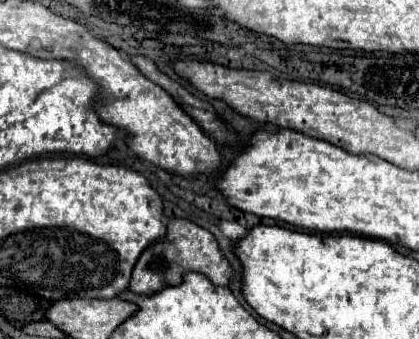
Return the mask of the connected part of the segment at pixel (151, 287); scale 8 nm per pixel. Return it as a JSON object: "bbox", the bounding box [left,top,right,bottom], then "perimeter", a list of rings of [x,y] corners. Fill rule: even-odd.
{"bbox":[129,219,233,295],"perimeter":[[[171,219],[167,223],[167,235],[157,239],[155,243],[151,243],[137,259],[129,289],[139,295],[153,295],[167,285],[181,283],[181,277],[185,271],[203,273],[209,281],[223,285],[223,287],[229,285],[229,281],[233,277],[231,265],[221,255],[215,237],[207,229],[195,225],[193,221],[187,221],[187,219]]]}

